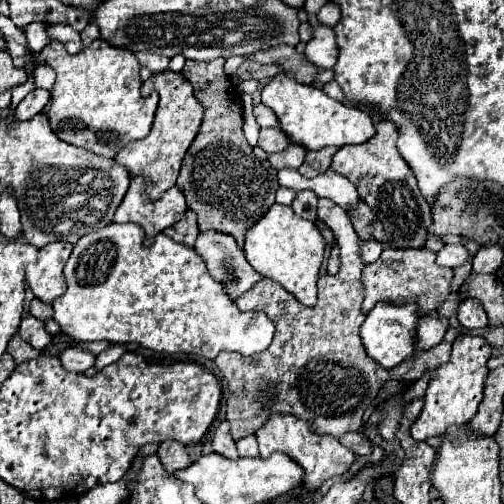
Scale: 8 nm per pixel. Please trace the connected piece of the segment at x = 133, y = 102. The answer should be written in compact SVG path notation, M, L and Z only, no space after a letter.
M97 39L77 55L67 53L59 41L51 41L39 55L57 73L47 117L61 141L85 147L103 157L115 157L129 141L147 137L159 97L155 93L141 97L141 67L131 51Z

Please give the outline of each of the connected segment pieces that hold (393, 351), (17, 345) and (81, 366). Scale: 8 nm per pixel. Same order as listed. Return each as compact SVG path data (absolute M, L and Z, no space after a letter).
M389 303L375 305L367 313L367 317L359 329L359 335L361 335L367 355L371 359L375 359L383 369L393 369L401 361L411 357L411 353L415 349L413 339L417 333L417 319L419 319L417 305L389 305Z
M13 337L7 345L7 353L13 357L15 365L23 363L23 361L31 361L39 355L39 351L35 351L31 345L27 345L21 337Z
M69 347L69 349L65 349L65 351L59 355L59 361L61 361L61 365L63 365L67 371L83 373L83 371L87 371L89 367L93 367L95 355L89 353L89 351L77 349L77 347Z

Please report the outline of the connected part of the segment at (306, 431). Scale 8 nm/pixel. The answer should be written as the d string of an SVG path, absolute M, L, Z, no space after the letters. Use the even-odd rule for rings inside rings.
M273 415L265 427L261 427L255 433L257 441L259 441L259 453L263 455L263 459L267 459L271 453L279 451L289 455L295 463L299 463L305 469L305 477L303 477L303 485L313 491L317 487L323 485L323 481L331 479L331 477L341 477L345 471L349 471L349 467L355 461L355 453L351 453L347 447L343 447L339 443L339 439L331 437L331 435L315 435L309 425L293 415Z

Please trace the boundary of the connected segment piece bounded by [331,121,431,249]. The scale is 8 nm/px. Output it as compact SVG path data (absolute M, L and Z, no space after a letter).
M379 121L377 133L361 145L345 145L331 159L331 169L343 173L359 191L361 199L371 207L377 218L383 221L383 229L391 235L391 247L397 249L421 249L429 239L431 207L423 199L417 179L409 165L403 161L395 145L397 127L391 121Z

